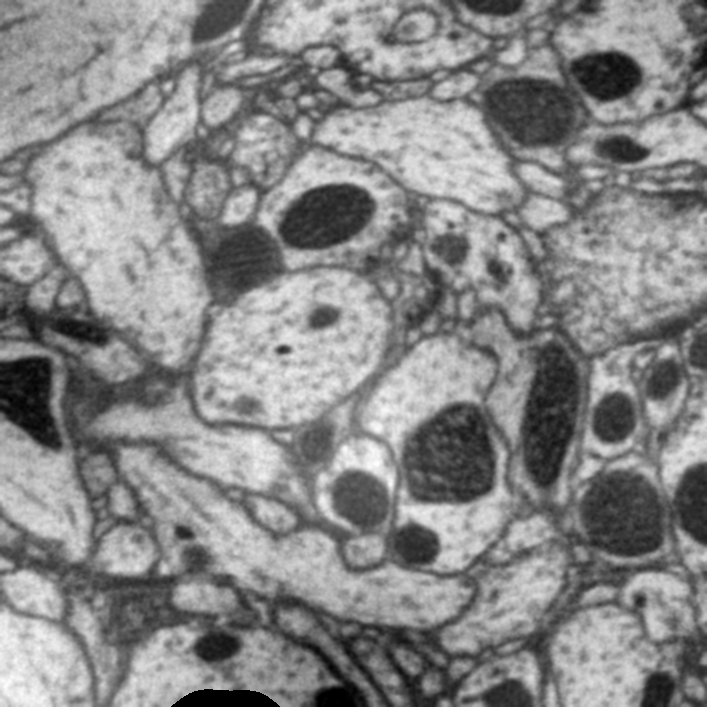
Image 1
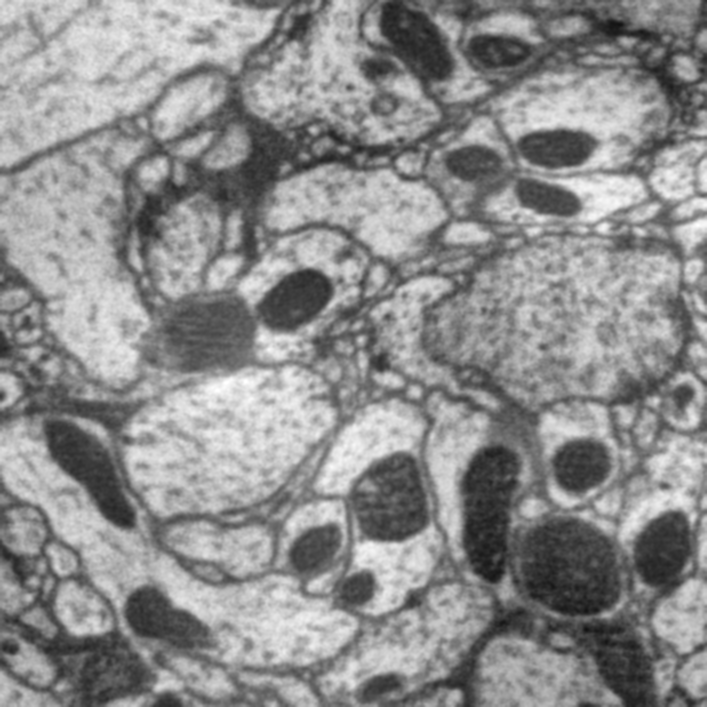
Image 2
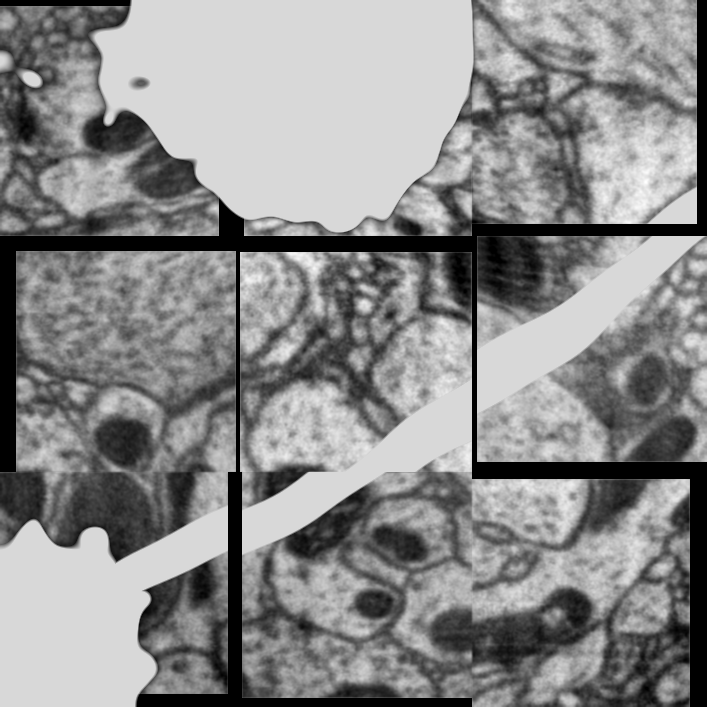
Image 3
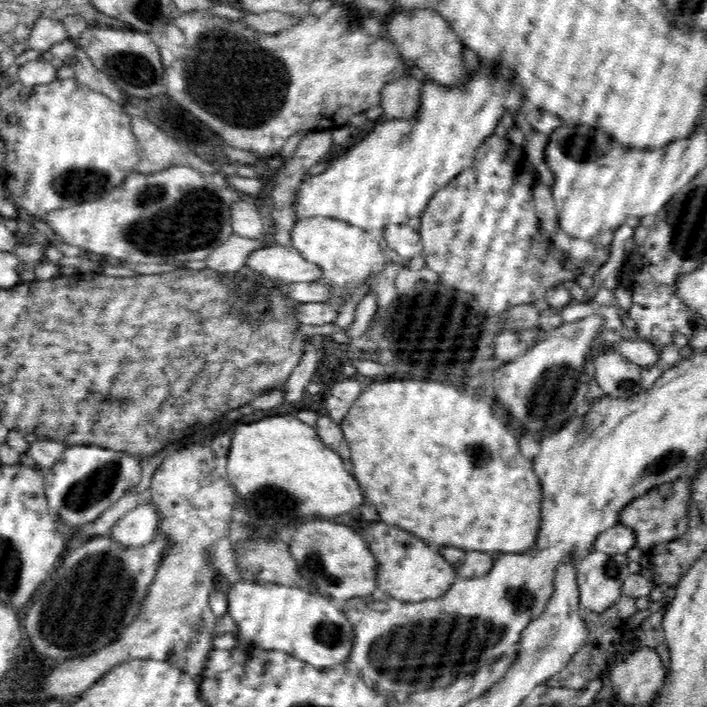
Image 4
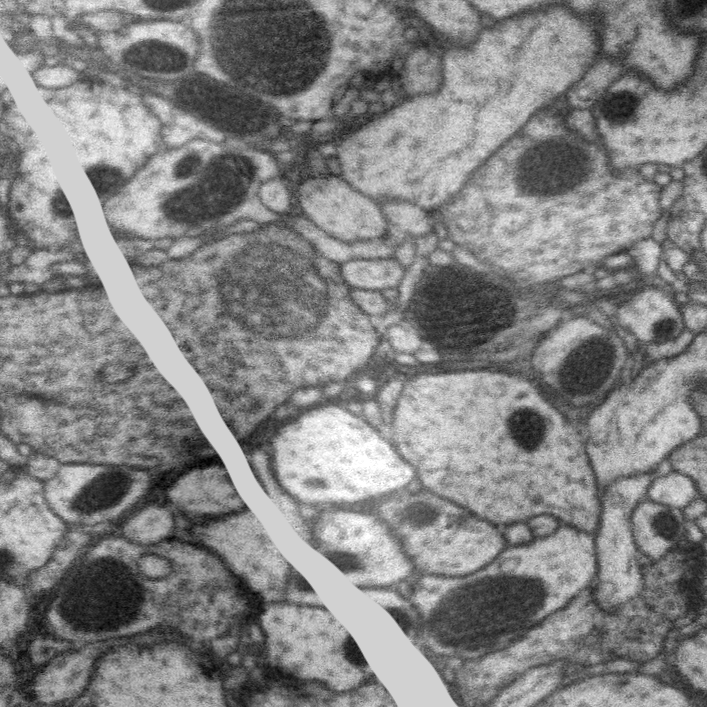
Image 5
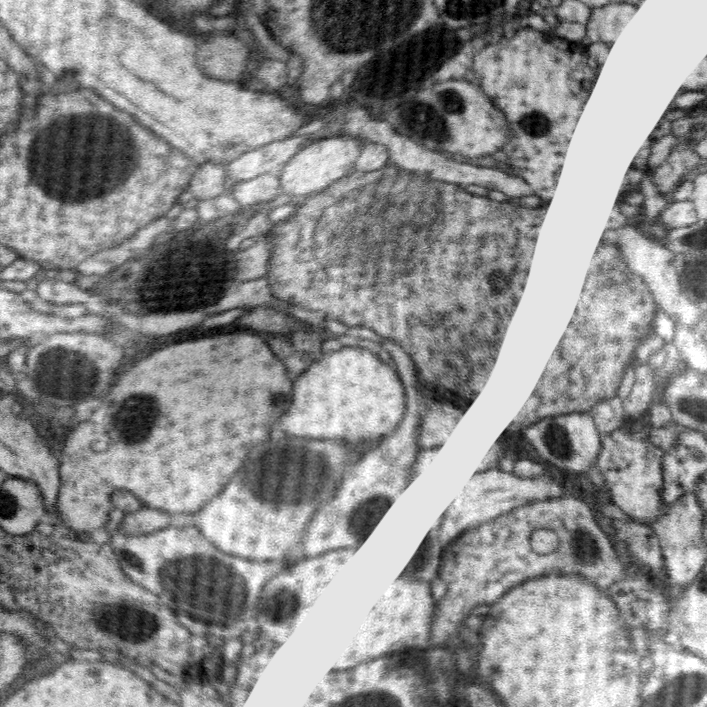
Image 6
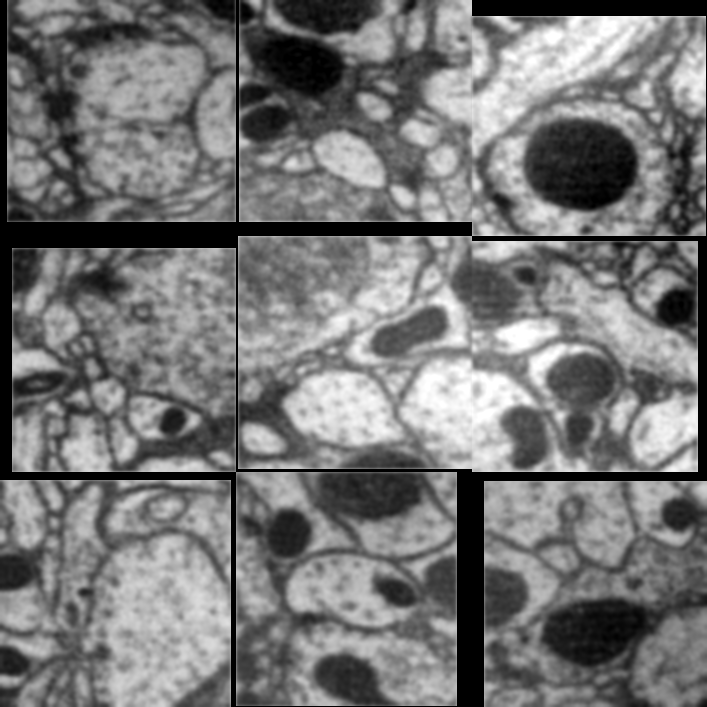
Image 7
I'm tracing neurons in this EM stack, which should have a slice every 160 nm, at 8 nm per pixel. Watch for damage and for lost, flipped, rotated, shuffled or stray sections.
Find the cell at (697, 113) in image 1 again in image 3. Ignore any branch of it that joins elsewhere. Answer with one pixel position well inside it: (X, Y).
(0, 149)

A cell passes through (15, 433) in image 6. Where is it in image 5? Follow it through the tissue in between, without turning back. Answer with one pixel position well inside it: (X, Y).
(621, 578)

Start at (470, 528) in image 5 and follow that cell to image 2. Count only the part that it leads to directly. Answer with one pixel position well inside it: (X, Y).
(248, 550)

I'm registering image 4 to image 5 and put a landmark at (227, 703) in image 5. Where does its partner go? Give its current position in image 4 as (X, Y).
(205, 689)

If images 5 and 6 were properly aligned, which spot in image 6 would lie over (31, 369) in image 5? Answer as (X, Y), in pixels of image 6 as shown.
(618, 312)

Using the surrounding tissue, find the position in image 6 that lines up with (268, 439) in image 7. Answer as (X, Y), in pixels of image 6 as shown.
(423, 423)

